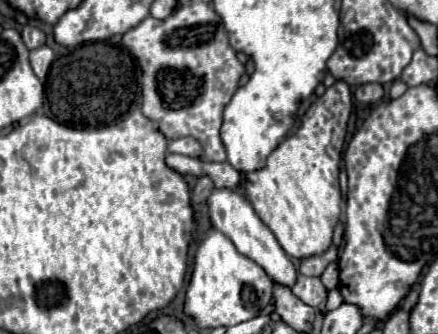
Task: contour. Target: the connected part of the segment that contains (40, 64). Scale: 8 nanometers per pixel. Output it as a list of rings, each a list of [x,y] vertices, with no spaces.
[[[49,46],[35,48],[35,50],[31,50],[29,60],[31,60],[31,68],[33,68],[33,72],[37,74],[37,78],[39,78],[41,82],[45,82],[47,72],[49,72],[49,66],[51,66],[51,64],[53,64],[53,60],[55,60],[53,50],[51,50]]]

